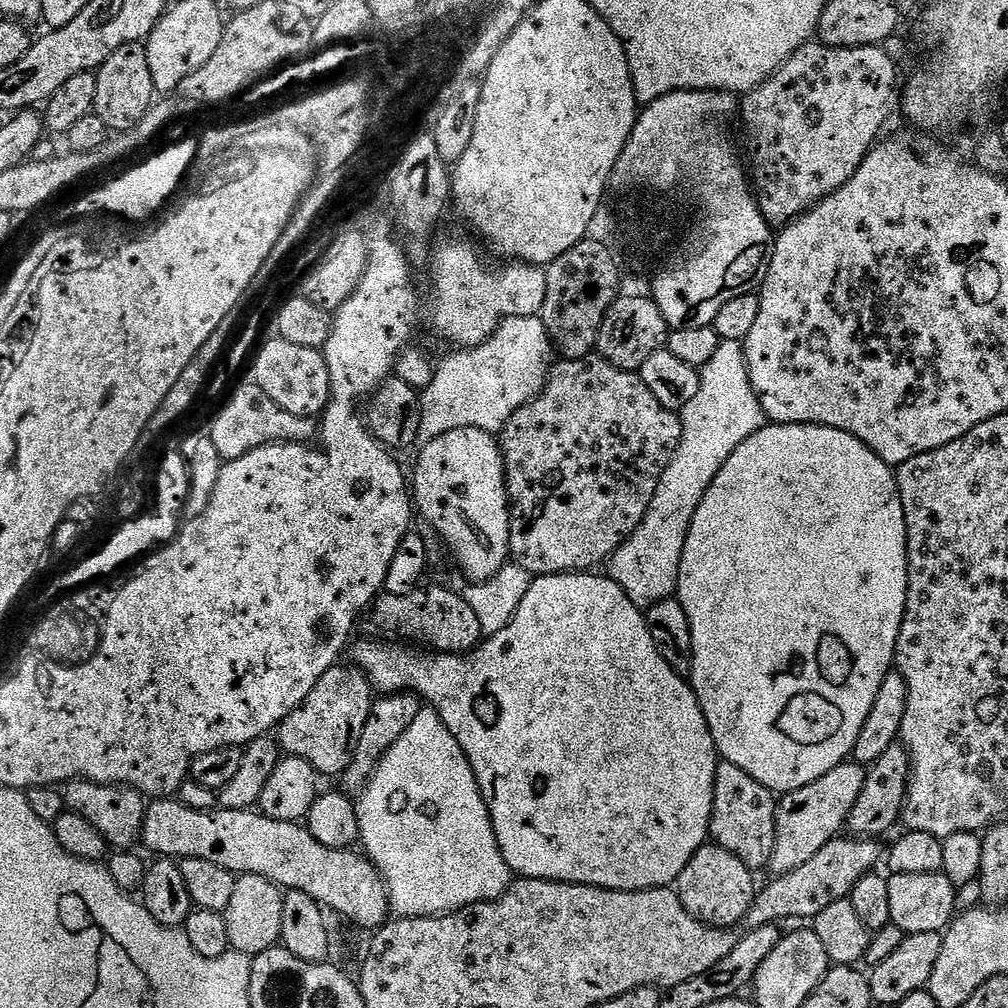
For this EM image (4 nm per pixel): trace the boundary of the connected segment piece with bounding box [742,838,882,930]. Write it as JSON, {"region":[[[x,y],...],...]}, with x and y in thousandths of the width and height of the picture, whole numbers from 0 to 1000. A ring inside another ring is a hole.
{"region":[[[830,831],[824,833],[819,839],[815,839],[815,843],[812,843],[812,847],[808,847],[808,851],[804,851],[804,855],[800,855],[796,859],[792,859],[788,863],[771,868],[767,877],[762,877],[758,882],[749,886],[748,892],[742,905],[739,907],[736,917],[739,922],[755,921],[761,917],[770,917],[774,913],[802,913],[805,914],[813,905],[819,903],[824,897],[838,892],[844,886],[846,879],[853,874],[854,870],[862,868],[866,864],[865,861],[869,857],[869,852],[874,852],[875,845],[868,841],[868,836],[854,835],[849,831],[841,831],[845,833],[837,833],[838,831]]]}

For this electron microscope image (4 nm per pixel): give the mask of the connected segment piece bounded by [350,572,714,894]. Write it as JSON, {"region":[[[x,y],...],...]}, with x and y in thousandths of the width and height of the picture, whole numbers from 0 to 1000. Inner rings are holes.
{"region":[[[562,567],[554,568],[552,571],[533,572],[527,576],[525,584],[522,585],[521,592],[518,593],[513,607],[509,609],[499,624],[489,627],[483,632],[484,636],[477,641],[473,647],[460,649],[454,655],[413,655],[413,651],[401,651],[401,647],[388,647],[385,637],[380,637],[376,642],[359,643],[353,639],[357,647],[350,642],[347,651],[357,651],[361,659],[365,659],[365,665],[360,669],[365,672],[368,682],[373,687],[379,683],[395,683],[399,688],[409,686],[411,683],[417,683],[418,687],[425,687],[427,692],[425,698],[431,703],[436,717],[442,723],[443,729],[460,745],[462,752],[468,758],[468,763],[472,769],[472,774],[476,778],[476,787],[480,790],[480,798],[484,801],[484,811],[488,813],[488,822],[492,828],[492,839],[496,843],[496,849],[500,852],[500,860],[505,866],[513,865],[513,870],[522,873],[545,873],[551,877],[576,877],[578,881],[596,881],[599,885],[644,885],[647,881],[661,881],[670,878],[671,873],[677,867],[677,863],[685,855],[685,851],[690,844],[697,841],[704,829],[704,818],[706,816],[706,779],[708,777],[708,739],[704,730],[700,729],[700,719],[698,717],[697,707],[692,705],[689,690],[685,688],[685,683],[682,678],[675,676],[675,671],[662,659],[653,640],[647,636],[647,628],[643,622],[642,614],[624,595],[618,586],[602,571],[589,571],[583,567]]]}

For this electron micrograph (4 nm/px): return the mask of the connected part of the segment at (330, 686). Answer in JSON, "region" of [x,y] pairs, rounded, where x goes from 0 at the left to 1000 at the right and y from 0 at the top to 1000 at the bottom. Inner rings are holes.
{"region":[[[334,661],[323,669],[319,669],[319,673],[313,678],[312,685],[308,685],[308,688],[301,694],[298,701],[293,702],[276,722],[282,727],[282,737],[280,738],[286,738],[286,742],[290,742],[286,750],[289,750],[292,746],[298,746],[295,755],[299,755],[302,750],[306,750],[302,758],[310,754],[306,762],[308,763],[311,758],[313,758],[313,762],[309,764],[311,767],[314,767],[315,763],[321,762],[321,770],[328,766],[331,772],[337,770],[333,762],[337,762],[340,767],[344,767],[353,737],[357,735],[357,730],[361,726],[361,719],[365,717],[365,703],[369,698],[369,691],[367,692],[365,688],[365,687],[367,688],[366,682],[364,680],[361,682],[351,671],[342,671],[339,663]]]}

